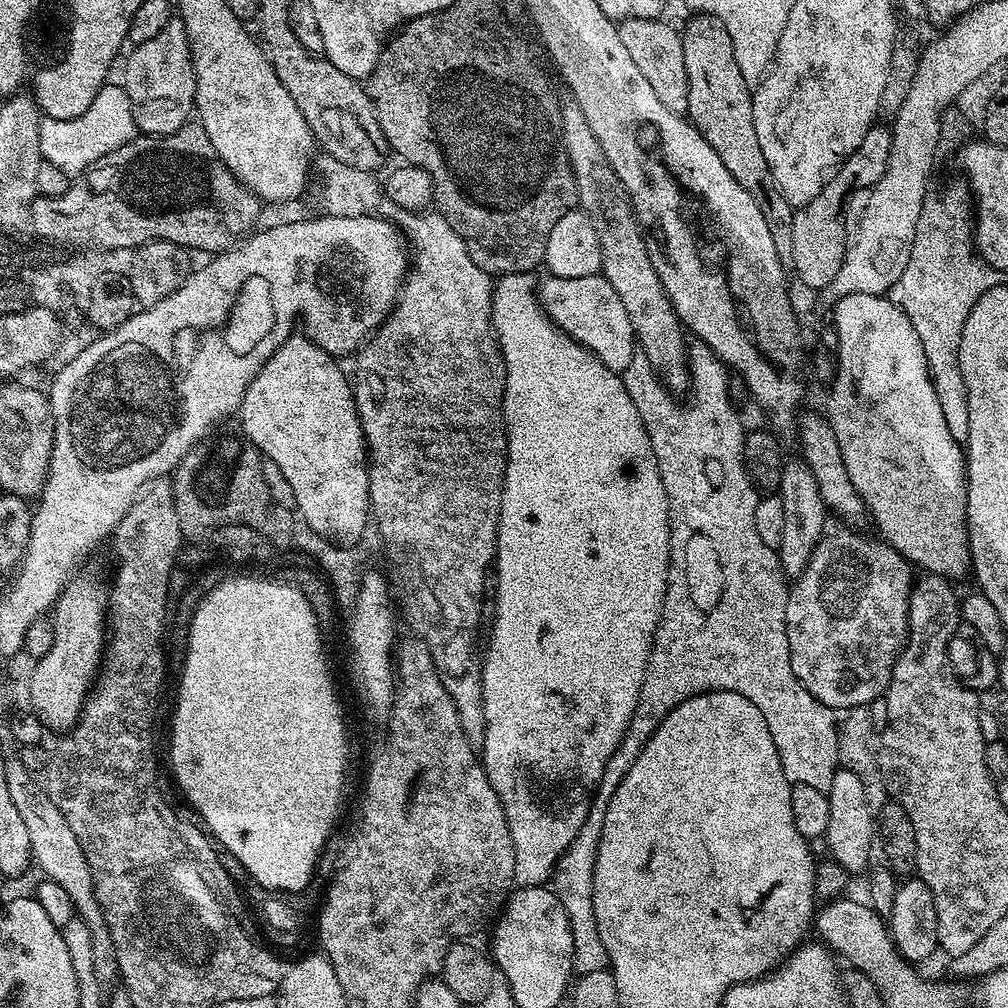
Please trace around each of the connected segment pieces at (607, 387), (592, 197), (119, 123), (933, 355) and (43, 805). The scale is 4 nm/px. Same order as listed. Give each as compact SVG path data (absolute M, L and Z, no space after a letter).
M519 272L499 277L492 285L492 330L496 343L500 346L500 353L504 359L506 370L506 386L504 387L504 426L508 430L508 465L504 471L504 489L500 495L500 513L498 514L498 528L496 530L496 555L494 557L494 580L496 576L496 605L492 608L492 629L488 632L488 649L483 649L482 663L482 702L486 714L486 730L482 745L482 763L484 773L494 786L494 794L498 794L498 802L502 802L502 810L506 814L506 822L510 826L510 838L514 842L514 881L521 888L538 888L547 885L552 879L552 871L562 858L566 846L574 842L578 830L582 830L582 822L586 822L586 814L590 814L592 796L596 793L598 782L602 778L602 770L606 770L606 762L610 762L610 754L618 750L624 737L626 726L630 726L630 718L634 714L634 706L638 706L638 694L642 690L644 675L648 669L648 656L652 653L652 638L656 634L656 627L664 609L666 586L668 585L668 563L670 562L670 526L668 525L668 499L666 490L662 486L662 478L658 474L658 466L654 458L654 450L650 446L650 434L646 434L646 426L642 422L642 414L638 414L638 406L630 402L630 394L626 394L623 379L617 373L611 372L590 350L586 350L576 340L571 340L566 333L552 323L552 319L545 316L538 299L538 280L532 272Z
M569 106L561 111L560 138L572 167L579 211L588 215L594 226L594 234L598 234L602 250L602 275L608 279L610 286L614 286L618 298L622 298L622 306L626 306L630 314L639 351L643 352L657 378L669 392L687 393L690 377L685 329L650 262L648 243L636 221L632 204L624 193L619 178L608 165L608 159L602 154L598 140L594 138L594 132L590 130L580 108Z
M105 83L100 93L90 102L90 110L73 120L40 121L40 154L47 163L58 166L69 178L83 176L98 158L126 146L135 140L138 129L130 106L130 98L119 83Z
M960 180L952 188L944 188L938 192L930 190L924 199L922 206L922 214L918 214L918 226L914 229L914 246L910 246L910 259L906 262L906 270L902 270L898 282L894 282L894 286L886 295L888 299L893 300L899 308L906 314L906 318L910 318L910 323L914 325L914 331L917 332L919 340L922 342L922 350L926 350L926 362L928 369L932 375L934 382L934 394L938 394L938 403L942 405L942 415L946 418L946 427L950 430L950 434L954 434L954 438L964 442L968 439L968 431L970 430L970 406L968 405L968 391L966 390L966 382L962 378L962 370L958 366L958 346L962 342L962 326L966 326L966 318L970 314L970 310L974 310L974 302L978 302L978 298L982 298L982 294L986 294L986 290L990 290L995 284L1001 283L1002 276L997 269L989 266L984 259L980 257L980 253L976 251L974 243L974 224L970 217L974 212L974 197L968 187L967 181Z
M7 757L3 761L6 766L6 786L10 786L10 798L22 817L22 823L26 825L26 831L30 833L30 846L32 847L32 859L35 867L44 871L47 879L58 882L58 886L66 889L70 894L70 902L74 902L76 916L84 921L90 930L90 942L94 950L94 974L100 979L101 985L108 986L108 983L118 976L118 962L114 950L114 938L110 938L110 930L106 926L106 918L102 914L102 906L96 897L94 890L94 878L90 874L90 862L86 862L86 854L82 854L82 846L70 830L70 822L62 818L62 810L54 806L47 791L40 788L32 781L28 768L18 757Z

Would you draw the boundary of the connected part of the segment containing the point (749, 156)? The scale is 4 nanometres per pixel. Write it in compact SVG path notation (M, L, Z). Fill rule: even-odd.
M699 14L691 17L685 28L682 28L680 42L682 44L682 62L686 68L686 98L688 99L687 119L700 131L702 138L714 146L714 154L722 158L722 166L734 174L734 182L758 202L758 210L762 210L762 218L766 218L766 226L770 228L770 238L774 240L774 250L778 252L780 263L788 266L792 263L792 213L791 204L782 198L774 178L770 174L770 166L766 166L766 158L762 158L762 146L758 146L758 134L754 130L754 114L752 113L753 89L742 78L742 70L738 70L738 62L734 58L734 48L726 30L712 16Z

